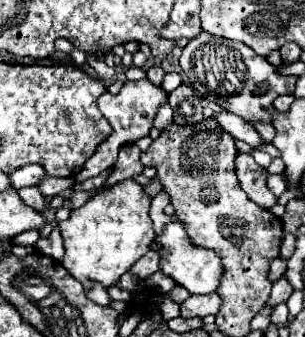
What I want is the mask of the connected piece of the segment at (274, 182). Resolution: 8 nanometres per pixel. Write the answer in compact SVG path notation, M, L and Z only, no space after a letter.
M269 175L267 185L269 185L269 189L271 189L271 193L275 197L281 197L283 191L285 191L285 183L283 183L283 177L281 175Z

